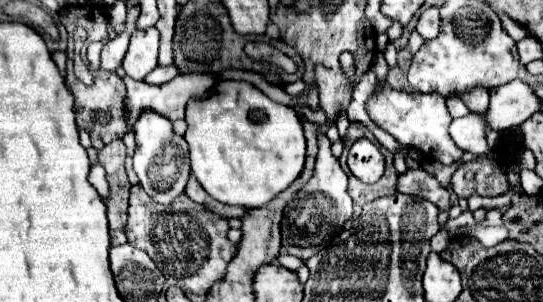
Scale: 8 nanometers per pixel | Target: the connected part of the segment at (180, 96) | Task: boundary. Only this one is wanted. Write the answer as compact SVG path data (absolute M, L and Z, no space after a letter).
M178 74L176 78L172 78L170 82L166 84L160 84L160 86L150 86L150 84L144 84L144 82L136 82L128 76L124 76L124 84L126 84L126 112L124 112L124 122L126 126L132 130L136 120L140 118L140 112L148 112L148 108L152 108L152 112L160 114L160 116L168 116L168 120L178 120L178 118L184 118L184 108L186 108L186 102L190 98L198 98L198 96L204 96L216 82L216 76L214 74Z

